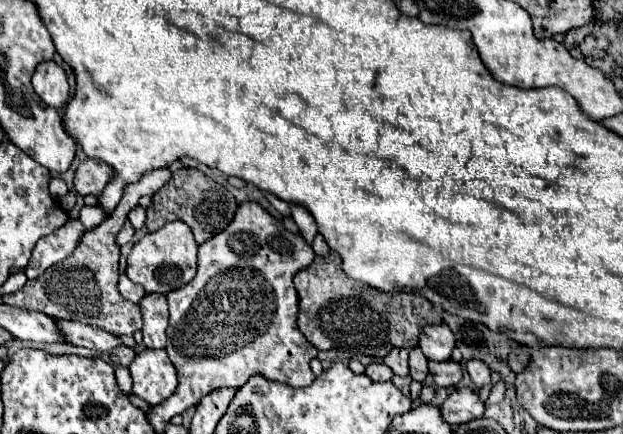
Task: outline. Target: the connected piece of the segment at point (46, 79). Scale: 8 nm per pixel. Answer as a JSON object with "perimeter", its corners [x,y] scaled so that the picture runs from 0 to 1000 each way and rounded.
{"perimeter":[[[85,138],[66,143],[50,180],[53,207],[63,221],[66,235],[72,235],[82,249],[101,249],[111,230],[111,194],[104,161],[88,147]]]}

